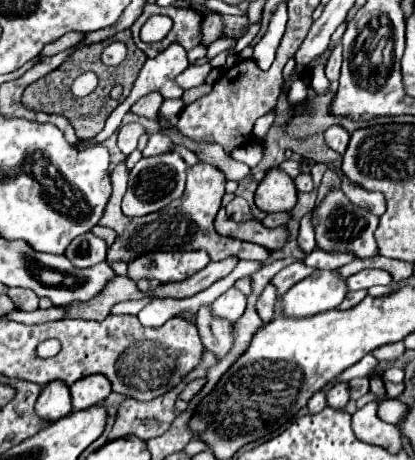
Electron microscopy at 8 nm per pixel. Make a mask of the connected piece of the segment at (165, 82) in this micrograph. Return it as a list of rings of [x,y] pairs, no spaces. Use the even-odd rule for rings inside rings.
[[[178,42],[170,44],[166,50],[162,50],[158,56],[148,58],[134,82],[134,88],[130,92],[130,96],[110,114],[110,118],[106,120],[106,126],[100,134],[94,136],[94,142],[104,142],[112,136],[112,132],[120,126],[122,116],[130,110],[130,106],[142,98],[148,92],[160,92],[164,98],[180,98],[183,95],[182,88],[176,86],[174,78],[188,66],[188,58],[186,58],[186,50],[182,46],[178,46]]]

